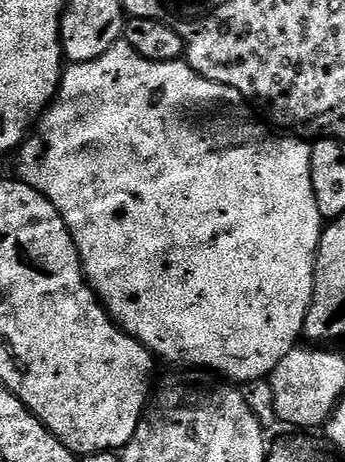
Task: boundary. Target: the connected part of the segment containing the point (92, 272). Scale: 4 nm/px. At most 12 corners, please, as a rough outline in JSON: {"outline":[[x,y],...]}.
{"outline":[[119,40],[16,151],[155,359],[299,345],[311,143]]}

